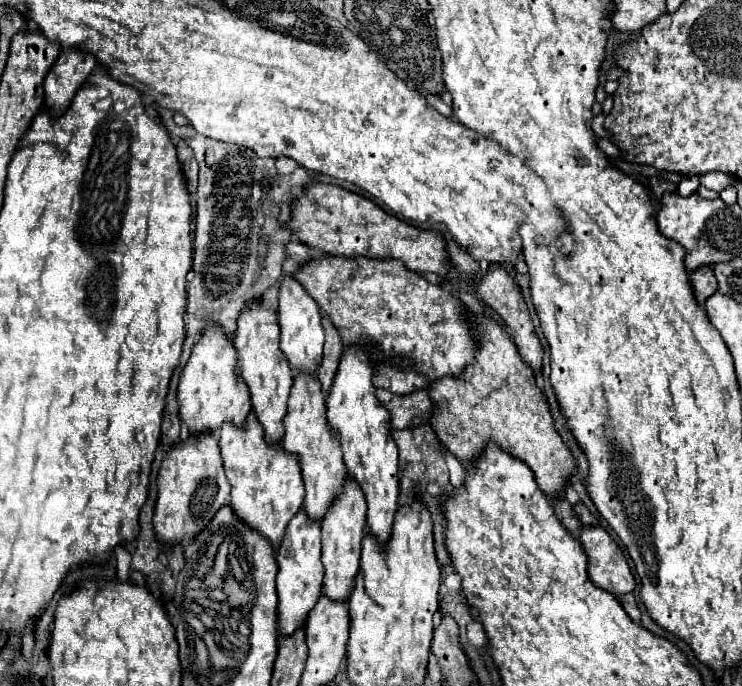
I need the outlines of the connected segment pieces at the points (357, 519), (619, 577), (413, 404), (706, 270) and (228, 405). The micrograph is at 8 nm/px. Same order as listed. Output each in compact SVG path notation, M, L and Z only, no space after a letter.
M347 478L343 486L341 498L335 498L333 508L327 512L327 518L321 522L321 544L323 544L323 554L321 562L325 568L325 578L323 578L323 596L335 602L345 602L351 596L353 584L355 584L355 574L359 570L359 558L361 558L361 540L365 536L365 518L367 518L367 504L365 504L365 494L359 490L359 484L355 480Z
M583 526L581 528L581 546L587 554L587 574L589 580L611 592L627 594L635 588L635 578L629 570L629 564L617 546L617 542L601 526Z
M387 390L375 392L379 404L383 404L391 414L391 426L393 428L411 428L413 418L427 418L433 412L433 404L425 390L417 390L413 394L397 396Z
M701 266L699 270L691 272L689 276L689 282L691 282L691 288L695 292L695 300L699 306L705 304L705 300L717 292L717 280L713 276L713 270L711 266Z
M207 328L201 340L193 346L191 358L181 372L181 380L177 386L177 402L179 402L179 420L183 420L189 428L191 436L199 436L205 432L217 434L223 422L231 422L237 428L245 426L245 418L251 412L251 402L247 394L247 386L237 376L237 358L233 340L227 342L219 330Z

